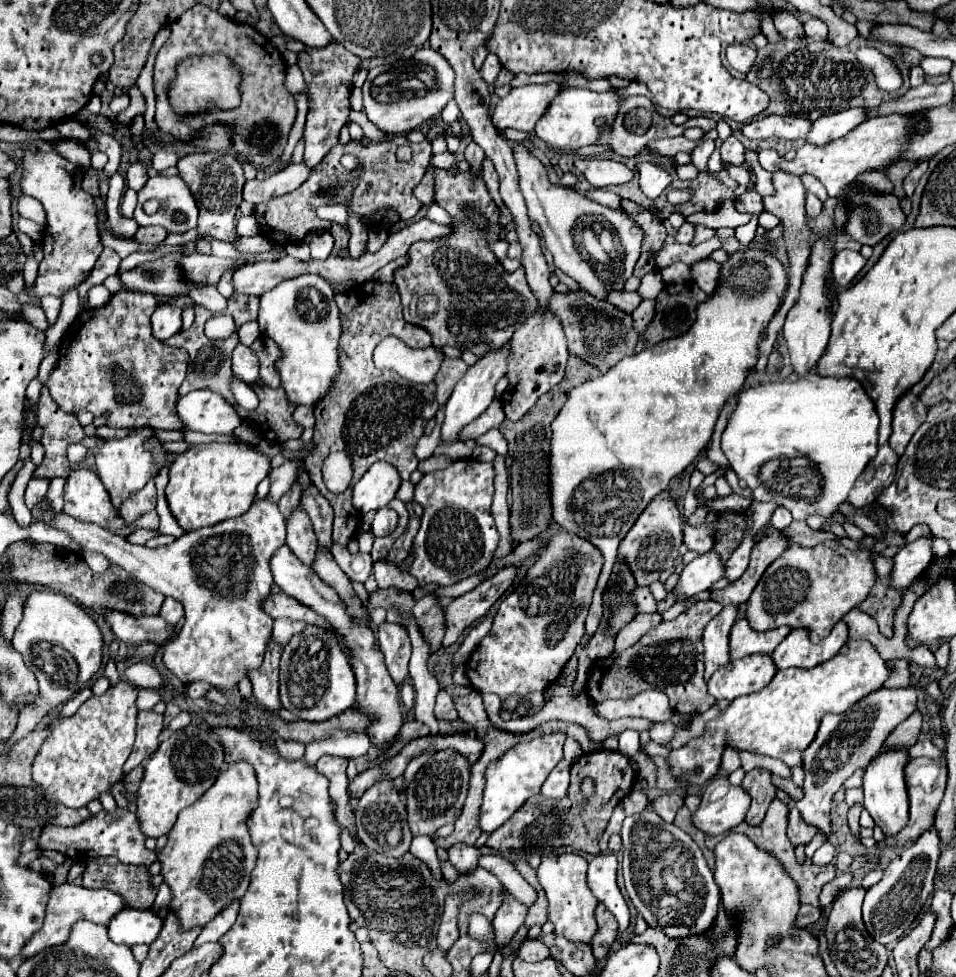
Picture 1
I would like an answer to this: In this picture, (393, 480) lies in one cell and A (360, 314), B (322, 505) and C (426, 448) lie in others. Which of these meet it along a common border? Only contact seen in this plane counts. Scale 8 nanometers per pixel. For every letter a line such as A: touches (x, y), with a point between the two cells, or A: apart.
A: touches (375, 463)
B: apart
C: apart

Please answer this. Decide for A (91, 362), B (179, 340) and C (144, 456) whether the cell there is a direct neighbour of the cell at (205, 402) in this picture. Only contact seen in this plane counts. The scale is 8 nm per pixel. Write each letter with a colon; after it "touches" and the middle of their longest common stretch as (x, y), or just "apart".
A: touches (178, 414)
B: touches (209, 390)
C: apart

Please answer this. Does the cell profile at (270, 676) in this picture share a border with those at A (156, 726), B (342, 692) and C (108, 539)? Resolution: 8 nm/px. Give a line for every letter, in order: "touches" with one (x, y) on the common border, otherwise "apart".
A: apart
B: touches (278, 678)
C: touches (262, 658)

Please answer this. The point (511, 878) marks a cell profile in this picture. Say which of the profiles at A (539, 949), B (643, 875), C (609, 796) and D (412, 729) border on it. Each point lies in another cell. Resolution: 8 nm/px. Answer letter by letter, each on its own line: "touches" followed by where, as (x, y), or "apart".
A: apart
B: apart
C: touches (499, 854)
D: apart

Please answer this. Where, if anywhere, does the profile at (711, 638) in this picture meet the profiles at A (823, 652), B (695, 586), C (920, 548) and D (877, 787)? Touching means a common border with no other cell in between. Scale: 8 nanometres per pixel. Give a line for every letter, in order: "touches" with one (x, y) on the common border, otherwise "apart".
A: apart
B: apart
C: apart
D: apart

